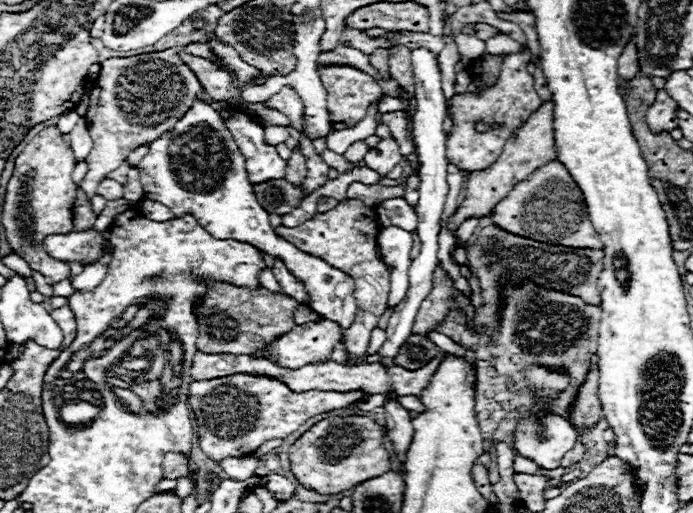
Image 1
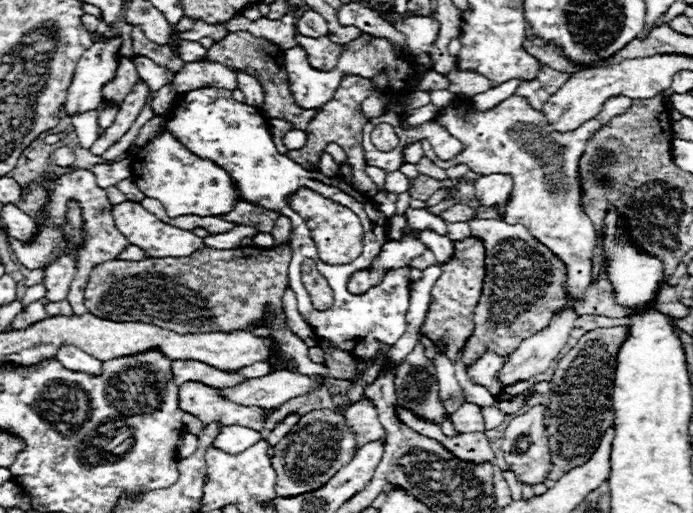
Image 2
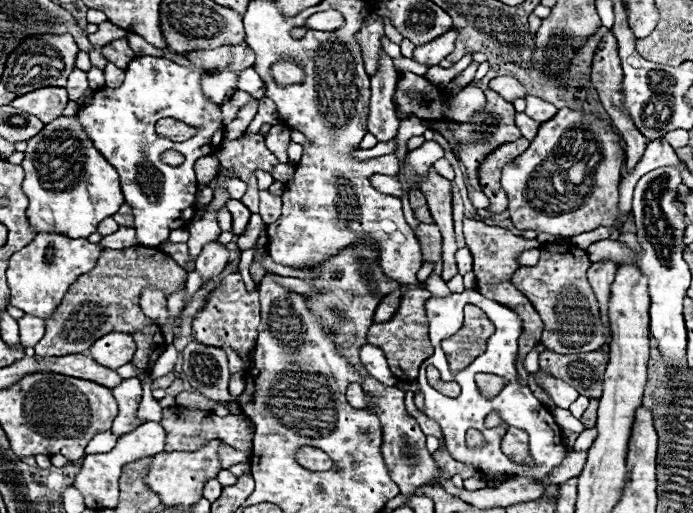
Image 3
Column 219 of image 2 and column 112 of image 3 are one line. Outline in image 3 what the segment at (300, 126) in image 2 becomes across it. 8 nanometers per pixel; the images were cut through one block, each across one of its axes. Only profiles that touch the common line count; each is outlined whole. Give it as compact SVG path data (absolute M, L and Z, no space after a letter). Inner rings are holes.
M120 38L120 40L106 44L102 48L102 54L106 56L108 62L114 62L118 68L126 68L126 64L130 64L130 60L134 60L134 52L130 50L126 38Z

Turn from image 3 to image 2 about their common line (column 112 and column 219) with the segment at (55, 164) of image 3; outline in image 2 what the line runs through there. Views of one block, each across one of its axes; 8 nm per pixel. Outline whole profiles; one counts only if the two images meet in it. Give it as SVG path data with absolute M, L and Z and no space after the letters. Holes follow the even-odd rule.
M162 132L154 140L150 140L146 148L138 152L132 160L132 178L136 186L146 196L160 200L170 216L220 216L230 212L232 206L238 202L230 176L214 162L202 160L186 150L168 132Z

